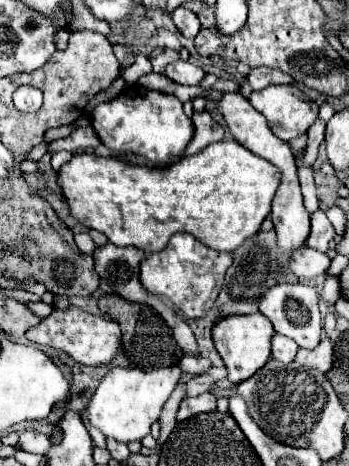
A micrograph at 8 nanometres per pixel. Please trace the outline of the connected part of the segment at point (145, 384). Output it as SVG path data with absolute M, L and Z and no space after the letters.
M168 366L168 368L110 368L108 374L98 384L90 404L88 404L88 416L90 422L102 430L104 436L116 438L118 442L132 442L142 440L146 434L150 434L152 422L158 420L164 402L176 388L176 384L182 378L180 366Z

